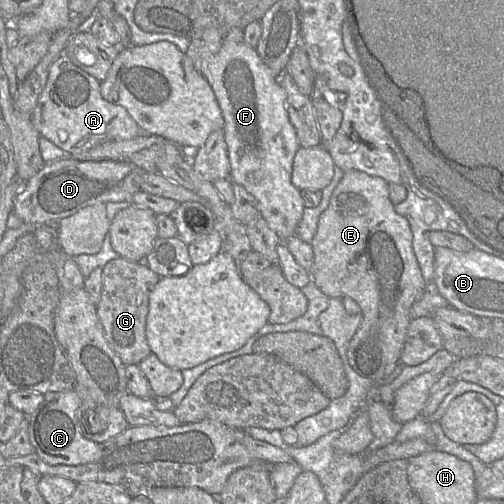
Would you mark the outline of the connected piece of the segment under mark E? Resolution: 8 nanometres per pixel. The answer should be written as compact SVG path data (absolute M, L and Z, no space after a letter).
M359 170L344 172L332 192L328 207L320 215L311 242L314 252L314 264L309 272L311 281L329 298L350 297L361 309L361 323L349 342L347 361L357 374L376 383L388 383L400 374L403 366L400 364L400 356L412 320L411 309L425 288L413 250L410 224L405 217L396 213L389 190L390 185L381 177Z

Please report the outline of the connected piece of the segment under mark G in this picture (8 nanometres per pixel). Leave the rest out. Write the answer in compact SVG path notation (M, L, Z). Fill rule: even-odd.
M124 258L113 259L102 268L102 290L96 311L109 346L126 366L138 365L152 353L146 338L146 320L150 293L160 279L148 266Z

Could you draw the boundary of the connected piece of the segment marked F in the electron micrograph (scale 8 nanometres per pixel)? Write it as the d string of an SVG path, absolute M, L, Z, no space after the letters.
M223 43L218 53L202 62L200 73L212 87L224 118L224 134L230 161L229 179L242 185L256 200L259 215L278 235L281 242L296 235L305 208L301 191L291 181L293 161L300 148L296 131L291 124L286 95L271 69L262 61L256 49L241 43Z

